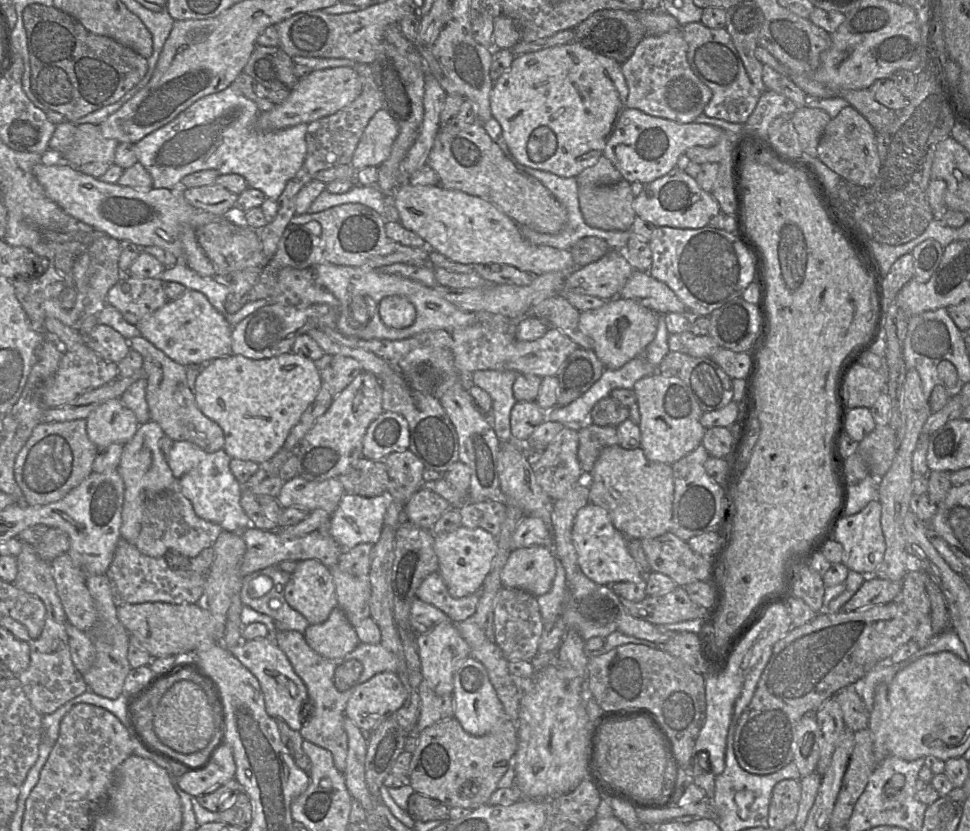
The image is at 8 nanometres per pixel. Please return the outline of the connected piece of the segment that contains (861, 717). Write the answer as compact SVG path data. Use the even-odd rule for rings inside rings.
M853 686L843 688L832 697L841 708L846 728L853 732L868 728L870 712Z

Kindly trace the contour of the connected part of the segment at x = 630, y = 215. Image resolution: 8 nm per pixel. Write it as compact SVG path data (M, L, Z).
M631 183L578 185L579 208L587 225L601 230L631 230L636 218Z

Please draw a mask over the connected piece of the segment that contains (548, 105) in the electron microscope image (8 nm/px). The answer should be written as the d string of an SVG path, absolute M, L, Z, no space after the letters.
M572 41L515 56L511 66L494 83L490 110L502 129L503 138L514 158L521 164L569 178L597 163L616 123L627 108L628 86L621 64Z

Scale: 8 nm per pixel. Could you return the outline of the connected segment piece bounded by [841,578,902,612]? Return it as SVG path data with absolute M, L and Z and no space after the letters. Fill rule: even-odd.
M880 578L866 580L841 611L850 612L892 601L900 601L902 581L889 581Z

